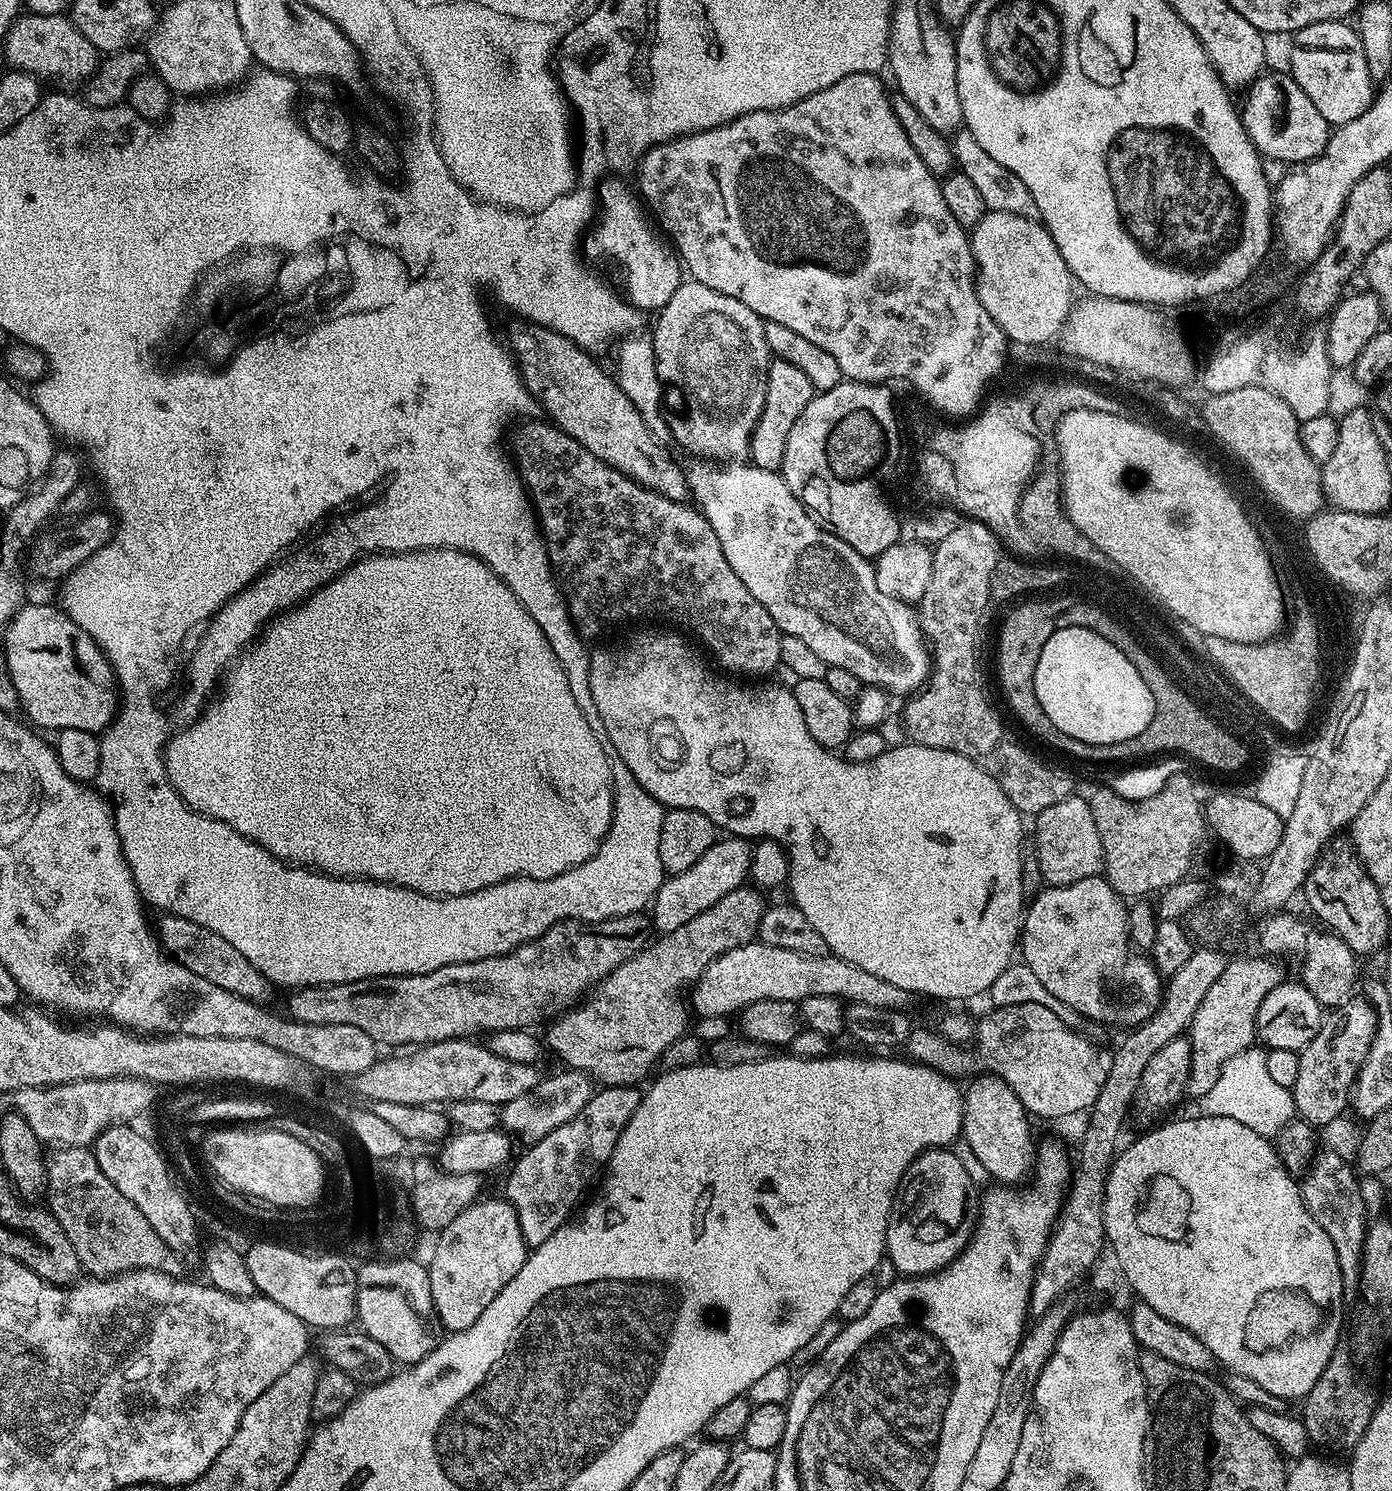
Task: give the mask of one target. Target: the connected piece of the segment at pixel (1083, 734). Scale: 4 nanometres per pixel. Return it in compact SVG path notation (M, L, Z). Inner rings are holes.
M1057 627L1038 654L1033 680L1046 718L1062 734L1082 742L1122 742L1142 734L1154 718L1154 698L1135 662L1094 628Z

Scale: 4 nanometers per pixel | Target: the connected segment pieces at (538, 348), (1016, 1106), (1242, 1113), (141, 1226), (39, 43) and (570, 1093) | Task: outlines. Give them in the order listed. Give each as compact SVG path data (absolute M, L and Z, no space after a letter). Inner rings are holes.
M527 322L515 323L516 324L512 324L508 328L508 340L506 336L506 344L516 361L516 367L520 370L522 382L530 390L533 400L536 401L537 405L539 405L541 409L545 408L545 410L548 411L547 419L551 421L551 423L555 424L557 428L563 430L567 436L574 438L574 442L578 442L582 446L586 446L586 450L590 450L590 454L594 454L594 458L602 458L602 462L606 462L610 466L614 466L614 470L618 470L622 474L626 474L631 480L641 484L643 488L654 490L660 496L665 496L671 500L679 500L681 502L687 501L690 496L687 471L685 471L685 469L682 467L682 464L680 468L679 462L676 461L666 449L664 449L665 445L661 443L661 441L657 440L656 435L653 434L652 431L650 431L650 429L646 426L644 416L636 409L634 402L630 402L630 398L626 398L624 391L616 385L615 379L613 379L609 373L607 376L607 374L600 369L600 364L598 361L596 361L596 358L593 358L591 355L589 355L585 349L578 347L573 340L558 334L554 330L543 328L537 324L530 324Z
M980 1074L969 1088L963 1089L964 1126L962 1140L968 1143L972 1156L993 1176L1000 1186L1016 1186L1024 1175L1034 1168L1034 1143L1028 1126L1029 1115L1014 1090L1003 1080L991 1074Z
M1263 1047L1247 1048L1242 1054L1234 1054L1226 1066L1222 1066L1222 1074L1218 1074L1218 1082L1214 1082L1210 1094L1199 1097L1199 1111L1206 1116L1225 1116L1234 1118L1234 1122L1242 1122L1242 1126L1250 1126L1254 1134L1262 1134L1269 1138L1276 1137L1294 1118L1294 1105L1291 1091L1277 1086L1266 1070L1266 1051Z
M61 1147L51 1153L47 1166L47 1207L62 1230L66 1230L66 1238L70 1238L70 1246L74 1246L74 1254L80 1259L80 1267L89 1277L107 1278L138 1270L181 1275L180 1257L158 1238L154 1226L146 1222L146 1214L102 1174L95 1155L87 1147Z
M67 15L17 16L8 37L2 42L7 67L18 72L29 72L41 81L60 80L59 87L72 90L75 84L87 85L98 67L98 53L80 31L73 26ZM97 59L97 60L96 60Z
M563 1070L556 1072L553 1076L545 1075L534 1086L534 1090L526 1090L519 1098L514 1098L509 1104L503 1105L498 1112L498 1120L501 1125L517 1141L521 1140L521 1145L531 1146L536 1141L541 1140L550 1130L558 1130L562 1122L570 1122L586 1102L590 1102L594 1091L594 1081L586 1072L575 1070Z

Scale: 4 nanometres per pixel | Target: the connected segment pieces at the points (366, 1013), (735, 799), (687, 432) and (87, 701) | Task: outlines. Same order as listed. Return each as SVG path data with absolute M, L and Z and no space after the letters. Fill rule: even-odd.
M637 914L634 916L619 916L613 920L597 920L589 922L587 920L562 920L559 924L550 926L537 938L531 940L529 944L524 944L520 948L515 948L513 952L507 952L505 956L491 956L485 960L475 960L474 962L462 962L461 964L447 964L438 970L430 970L426 974L414 974L413 976L378 976L371 977L369 980L360 980L350 982L349 984L322 985L320 987L297 987L292 997L288 1000L287 1015L298 1022L307 1024L317 1024L318 1026L358 1026L358 1030L366 1030L370 1038L376 1041L377 1045L384 1044L412 1044L411 1046L423 1046L442 1042L443 1040L459 1040L461 1038L472 1038L477 1034L489 1034L496 1031L510 1031L512 1028L527 1029L535 1020L540 1020L543 1016L551 1017L555 1014L563 1013L565 1010L573 1007L591 989L609 976L613 970L635 956L649 943L648 928L650 932L650 920L647 915Z
M664 631L668 632L640 632L637 636L632 636L629 640L614 645L613 648L600 648L597 652L595 649L590 655L590 695L594 697L594 702L598 706L598 714L602 714L602 726L606 726L606 734L610 738L610 742L614 742L615 756L622 758L622 762L626 762L626 766L630 766L630 774L656 799L656 803L664 805L665 809L698 810L702 814L706 814L706 818L710 818L710 822L714 822L717 829L723 830L725 833L745 838L756 836L755 838L773 840L781 844L784 853L788 856L786 888L792 891L791 903L795 904L798 910L802 910L802 914L806 914L806 918L810 921L810 926L814 926L814 930L818 930L818 934L822 934L822 942L831 955L842 958L846 962L854 962L854 966L862 966L862 970L874 974L874 978L882 978L882 982L890 982L893 986L898 986L909 994L916 995L917 992L920 996L933 996L936 1000L968 1000L971 996L980 995L983 997L989 991L998 974L1013 963L1014 953L1017 951L1020 938L1022 917L1026 911L1026 899L1022 892L1022 866L1026 857L1026 851L1024 851L1024 824L1020 821L1023 820L1020 811L1010 802L1010 798L1006 798L1006 794L1002 794L1002 786L998 786L998 782L994 782L994 778L990 778L990 774L986 774L986 770L982 770L974 762L970 762L970 758L966 758L962 754L954 754L950 750L938 750L937 748L911 742L904 742L901 748L889 747L888 751L883 752L878 758L874 758L870 762L850 762L844 759L843 755L823 748L821 744L814 742L814 738L810 738L810 730L806 730L806 722L802 722L802 710L798 710L798 702L794 698L791 688L784 688L783 685L777 682L771 682L771 684L764 684L768 682L740 682L744 684L735 684L732 681L735 679L725 678L723 675L720 675L721 677L715 676L704 665L703 658L683 640L685 637L679 631Z
M691 278L680 283L657 316L660 317L650 331L650 339L658 378L665 385L680 389L684 395L684 417L671 421L671 439L676 439L686 451L693 452L693 457L709 462L736 462L747 457L754 426L758 426L762 406L766 404L768 365L774 359L766 342L765 321L754 314L750 306L738 302L738 298L710 290L710 286L702 286L702 282Z
M25 603L21 611L9 623L7 630L2 634L2 639L4 639L2 654L8 660L8 670L20 699L19 707L29 716L27 719L37 729L56 728L55 730L68 729L100 734L116 719L118 683L112 663L106 659L104 651L92 641L90 634L86 634L86 630L79 628L66 615L63 607Z

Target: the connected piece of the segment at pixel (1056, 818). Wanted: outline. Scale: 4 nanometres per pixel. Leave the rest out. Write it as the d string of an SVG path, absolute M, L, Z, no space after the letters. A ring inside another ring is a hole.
M1073 794L1054 806L1046 806L1035 817L1036 851L1034 857L1041 864L1044 884L1073 884L1082 882L1082 878L1101 875L1104 867L1102 838L1098 838L1098 826L1094 826L1094 814L1088 800Z

